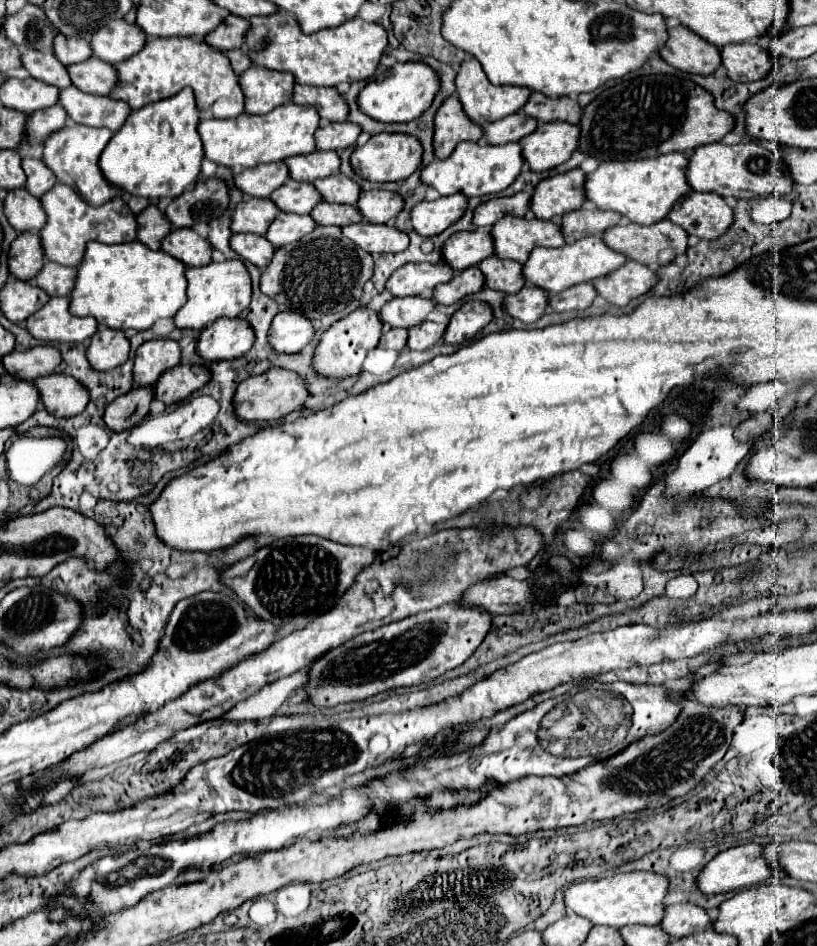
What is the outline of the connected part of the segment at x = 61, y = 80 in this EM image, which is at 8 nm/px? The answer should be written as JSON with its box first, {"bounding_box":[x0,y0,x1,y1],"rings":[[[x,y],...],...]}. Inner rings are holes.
{"bounding_box":[22,50,72,90],"rings":[[[26,50],[26,52],[22,54],[22,62],[24,62],[24,68],[26,68],[26,70],[32,74],[32,78],[36,78],[36,80],[42,80],[42,82],[46,82],[46,84],[58,86],[60,90],[72,86],[68,68],[66,68],[52,52]]]}

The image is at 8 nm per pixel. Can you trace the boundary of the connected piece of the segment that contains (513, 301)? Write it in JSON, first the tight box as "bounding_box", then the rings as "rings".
{"bounding_box":[506,286,548,324],"rings":[[[524,286],[518,294],[506,296],[506,310],[510,316],[530,324],[544,316],[544,308],[548,306],[548,294],[542,288]]]}

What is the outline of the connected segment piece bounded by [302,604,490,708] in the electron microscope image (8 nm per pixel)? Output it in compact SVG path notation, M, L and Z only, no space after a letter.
M452 604L418 612L410 618L398 620L394 624L382 626L372 632L364 632L360 636L354 636L352 640L344 642L342 646L326 652L318 660L314 660L308 666L308 684L302 688L308 694L308 702L314 706L322 708L334 708L338 704L350 704L350 702L360 702L366 698L372 698L376 694L394 690L394 688L406 688L406 686L418 686L418 684L428 684L442 676L444 672L464 664L478 644L484 640L486 632L490 630L490 616L486 612L474 612L474 608L454 608Z

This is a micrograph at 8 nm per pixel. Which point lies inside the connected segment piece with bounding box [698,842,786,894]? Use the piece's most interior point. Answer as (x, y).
(742, 866)

